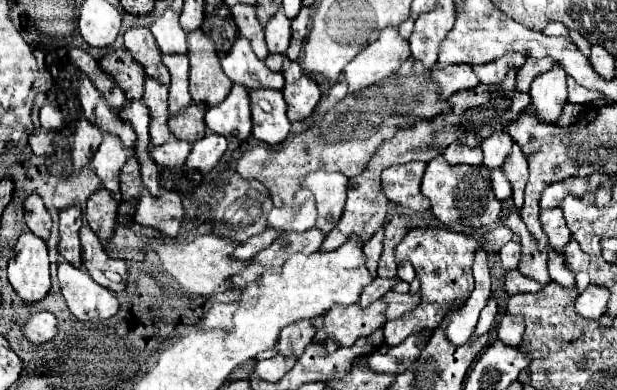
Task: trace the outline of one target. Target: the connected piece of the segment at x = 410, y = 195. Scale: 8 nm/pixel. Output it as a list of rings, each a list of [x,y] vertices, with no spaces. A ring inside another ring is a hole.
[[[409,162],[409,164],[403,164],[403,166],[389,166],[381,174],[381,184],[383,184],[385,196],[391,202],[401,204],[405,210],[409,210],[413,214],[429,210],[427,198],[419,192],[423,172],[425,172],[423,162]]]

